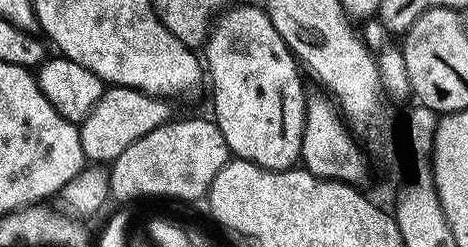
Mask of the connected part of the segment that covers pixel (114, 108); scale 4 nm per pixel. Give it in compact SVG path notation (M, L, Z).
M109 86L95 104L95 108L91 108L91 112L79 124L86 159L90 163L112 164L124 150L135 144L135 140L139 140L156 126L163 126L170 121L169 106L166 99L155 98L135 88Z

